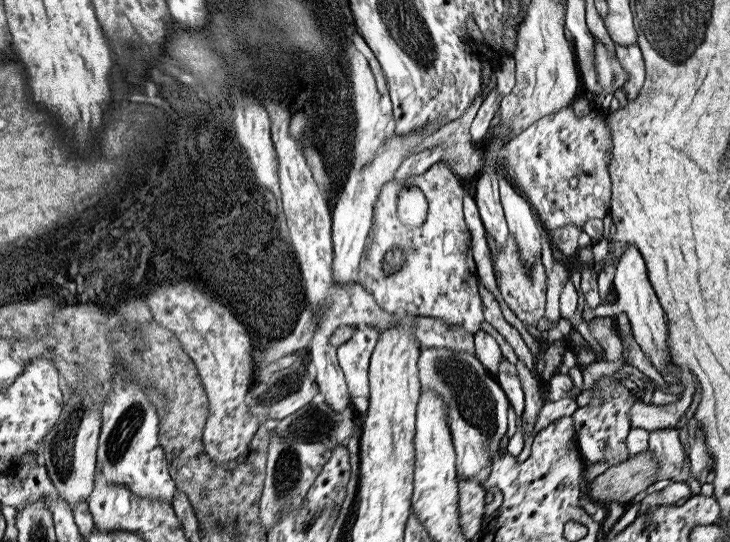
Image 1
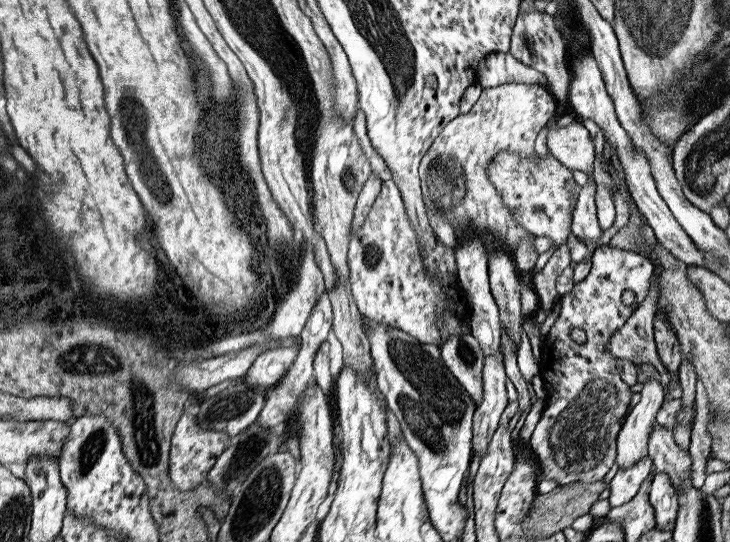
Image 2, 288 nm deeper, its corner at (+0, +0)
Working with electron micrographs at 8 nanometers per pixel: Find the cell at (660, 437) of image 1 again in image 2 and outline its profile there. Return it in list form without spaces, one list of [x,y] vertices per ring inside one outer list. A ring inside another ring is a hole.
[[[647,454],[645,458],[641,458],[637,464],[633,464],[631,468],[627,470],[619,470],[613,480],[609,482],[609,506],[611,508],[617,508],[617,506],[623,506],[627,504],[631,498],[635,498],[637,490],[641,488],[643,480],[649,478],[651,474],[651,468],[655,466],[653,458]]]

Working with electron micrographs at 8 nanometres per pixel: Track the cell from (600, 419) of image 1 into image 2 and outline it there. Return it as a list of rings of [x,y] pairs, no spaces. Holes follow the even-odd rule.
[[[599,246],[591,258],[589,274],[559,300],[561,310],[545,336],[545,352],[541,354],[539,364],[545,374],[541,378],[547,384],[547,406],[537,422],[537,426],[541,426],[541,434],[535,434],[533,430],[529,438],[529,450],[537,456],[541,466],[541,480],[557,480],[559,486],[573,482],[597,482],[603,480],[615,464],[615,436],[619,434],[621,420],[629,410],[631,392],[621,380],[615,366],[617,358],[607,352],[607,344],[633,314],[633,310],[621,302],[623,292],[631,290],[635,294],[635,302],[641,304],[649,294],[653,272],[653,262],[641,254]],[[573,328],[585,330],[585,344],[571,340]],[[545,432],[549,432],[549,438],[539,440]]]

